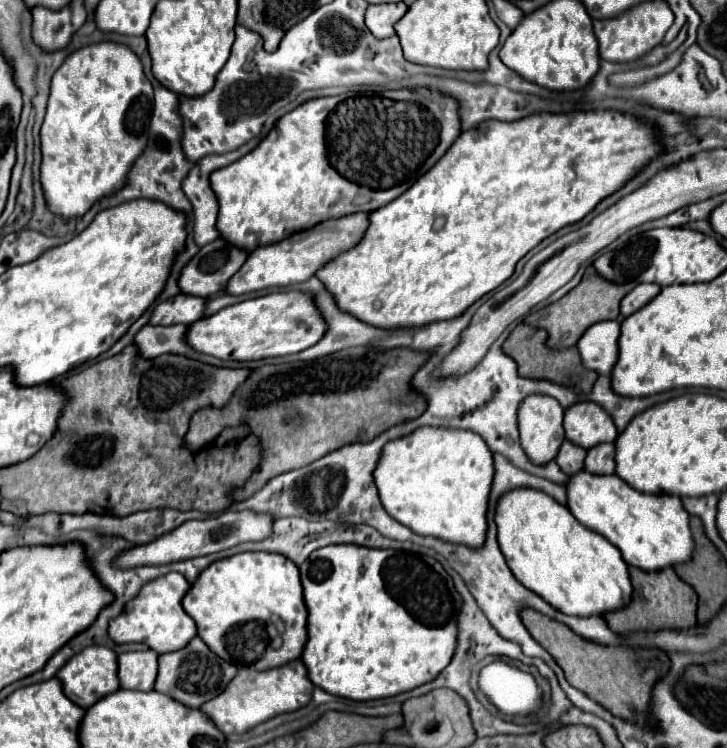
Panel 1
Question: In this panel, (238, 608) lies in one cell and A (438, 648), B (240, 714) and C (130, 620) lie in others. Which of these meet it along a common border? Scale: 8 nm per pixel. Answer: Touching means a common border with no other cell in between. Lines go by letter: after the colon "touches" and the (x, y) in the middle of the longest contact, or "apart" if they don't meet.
A: touches (306, 610)
B: touches (283, 664)
C: touches (186, 612)

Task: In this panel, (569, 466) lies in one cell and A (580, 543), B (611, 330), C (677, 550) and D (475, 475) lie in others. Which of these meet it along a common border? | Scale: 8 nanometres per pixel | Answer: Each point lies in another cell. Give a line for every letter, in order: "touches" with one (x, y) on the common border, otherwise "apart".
A: apart
B: apart
C: touches (576, 473)
D: apart

